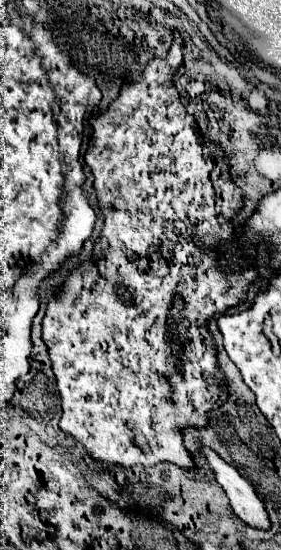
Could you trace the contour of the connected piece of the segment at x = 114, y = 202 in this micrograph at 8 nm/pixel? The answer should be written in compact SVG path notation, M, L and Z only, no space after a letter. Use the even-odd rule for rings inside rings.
M174 31L174 41L172 41L168 57L154 58L149 61L140 81L124 85L120 97L110 105L110 109L104 115L90 119L94 145L92 145L92 149L88 149L84 161L94 175L92 187L96 191L100 211L104 213L104 229L102 231L104 231L104 237L108 239L106 241L108 247L104 251L104 267L102 267L102 257L92 257L84 263L84 267L76 267L76 269L68 271L68 277L62 283L62 287L48 299L46 315L42 319L42 339L48 345L52 371L56 375L56 385L62 395L64 415L60 419L60 429L64 433L72 435L94 459L118 463L124 467L154 465L154 463L162 463L162 461L176 463L182 469L194 467L190 453L182 445L180 431L188 425L194 425L194 427L206 425L206 411L212 409L214 403L220 403L220 399L224 399L222 373L220 373L218 361L216 361L216 345L214 345L214 339L210 337L210 333L206 331L204 323L212 315L224 313L228 307L238 305L246 295L248 283L252 279L256 279L256 273L252 269L248 269L246 273L240 273L240 275L238 273L226 275L226 273L220 273L214 269L214 251L212 249L220 239L226 239L226 241L232 239L230 219L236 213L236 209L240 207L240 189L232 185L232 181L226 173L228 165L222 159L222 151L210 143L204 143L200 133L196 133L198 127L196 127L194 119L186 113L186 109L180 101L180 95L172 83L172 73L178 69L182 59L184 59L184 39L178 31ZM140 435L146 439L146 447L148 447L146 451L136 441L136 439L140 439Z

